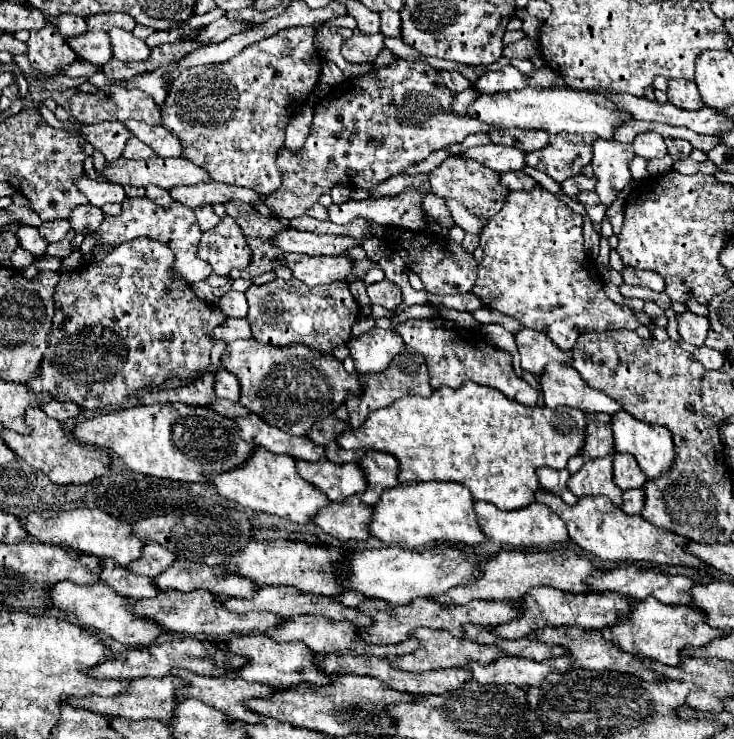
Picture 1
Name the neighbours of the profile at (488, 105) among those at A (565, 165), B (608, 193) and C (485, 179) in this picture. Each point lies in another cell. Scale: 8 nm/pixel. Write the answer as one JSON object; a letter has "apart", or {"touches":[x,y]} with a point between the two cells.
{"A":{"touches":[575,133]},"B":{"touches":[606,139]},"C":"apart"}

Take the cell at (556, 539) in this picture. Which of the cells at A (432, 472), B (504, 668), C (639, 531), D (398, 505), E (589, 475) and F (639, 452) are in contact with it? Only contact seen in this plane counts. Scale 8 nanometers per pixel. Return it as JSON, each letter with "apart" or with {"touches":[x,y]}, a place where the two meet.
{"A":{"touches":[505,510]},"B":"apart","C":{"touches":[559,517]},"D":{"touches":[479,524]},"E":"apart","F":"apart"}

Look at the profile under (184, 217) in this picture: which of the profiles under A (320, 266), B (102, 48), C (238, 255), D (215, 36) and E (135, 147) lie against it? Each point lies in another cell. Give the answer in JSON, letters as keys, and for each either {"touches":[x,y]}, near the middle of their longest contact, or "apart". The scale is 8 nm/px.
{"A":"apart","B":"apart","C":{"touches":[201,257]},"D":"apart","E":"apart"}

